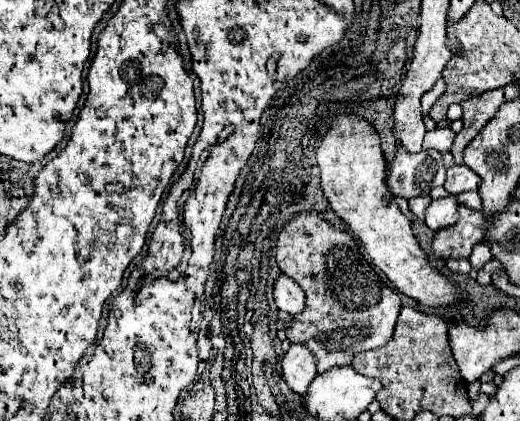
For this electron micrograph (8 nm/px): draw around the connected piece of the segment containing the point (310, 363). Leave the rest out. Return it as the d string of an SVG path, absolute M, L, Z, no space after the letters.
M293 344L283 356L283 378L293 392L299 396L305 394L309 382L317 374L317 362L311 350L303 344Z

